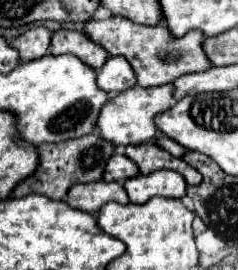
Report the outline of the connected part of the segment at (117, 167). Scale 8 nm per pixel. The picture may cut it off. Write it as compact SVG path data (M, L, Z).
M116 152L110 160L108 160L108 164L106 164L106 172L104 172L104 180L106 182L124 182L124 180L128 180L128 178L134 178L134 176L138 176L138 166L128 158L128 156L124 156L122 152Z

